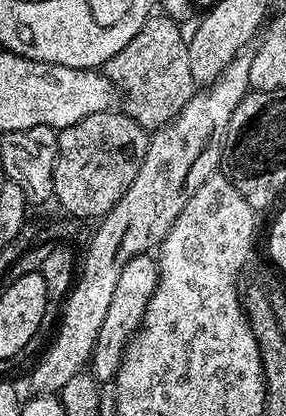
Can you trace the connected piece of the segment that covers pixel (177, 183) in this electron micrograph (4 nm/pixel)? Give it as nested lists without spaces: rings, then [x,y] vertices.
[[[250,53],[237,55],[215,83],[195,90],[179,115],[149,136],[146,156],[140,165],[140,173],[136,173],[136,181],[132,181],[128,193],[116,201],[114,208],[101,216],[99,227],[86,247],[86,256],[83,259],[81,256],[80,270],[60,308],[58,332],[30,375],[31,392],[61,392],[71,377],[87,370],[90,354],[100,337],[100,325],[104,325],[108,305],[112,305],[116,281],[120,281],[124,265],[134,255],[153,252],[172,229],[176,217],[180,217],[184,205],[188,205],[192,193],[219,170],[226,126],[232,121],[232,113],[236,113],[236,105],[240,105],[247,91],[251,90],[248,71],[252,69],[252,59]]]

